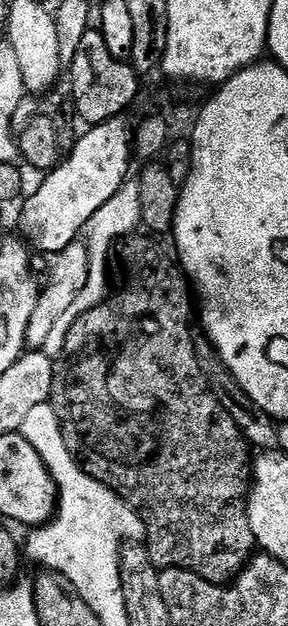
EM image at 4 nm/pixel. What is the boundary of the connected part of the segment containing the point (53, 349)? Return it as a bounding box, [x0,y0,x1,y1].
[42,178,140,360]

